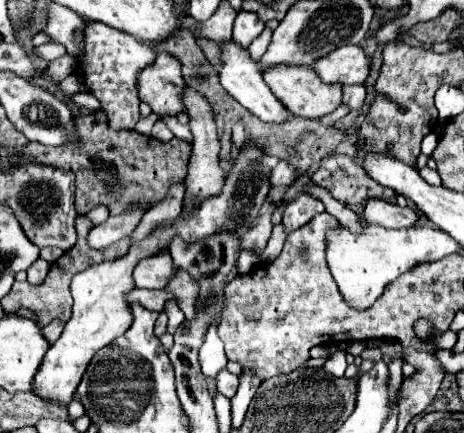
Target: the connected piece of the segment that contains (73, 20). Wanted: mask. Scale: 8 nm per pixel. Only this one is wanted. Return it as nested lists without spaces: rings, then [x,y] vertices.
[[[49,2],[47,4],[47,22],[41,32],[47,34],[51,42],[63,44],[67,48],[67,52],[77,58],[83,48],[81,46],[83,44],[83,36],[81,36],[83,26],[85,26],[85,20],[79,14],[75,14],[69,8],[63,8],[57,2]]]

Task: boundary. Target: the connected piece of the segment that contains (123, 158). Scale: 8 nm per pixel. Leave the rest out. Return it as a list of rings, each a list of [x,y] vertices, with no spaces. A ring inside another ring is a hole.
[[[101,110],[93,114],[79,114],[71,134],[77,142],[67,142],[55,148],[39,142],[27,142],[27,148],[23,148],[17,158],[71,170],[75,174],[75,208],[79,214],[87,214],[91,208],[101,204],[109,208],[111,216],[129,212],[135,204],[155,206],[167,198],[173,184],[183,182],[187,176],[191,144],[185,140],[171,138],[169,142],[161,142],[135,130],[115,132],[107,126],[107,118]]]

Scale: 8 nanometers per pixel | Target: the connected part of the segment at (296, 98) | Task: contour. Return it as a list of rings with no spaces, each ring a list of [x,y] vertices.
[[[281,64],[275,68],[263,70],[263,80],[271,88],[271,92],[279,98],[279,102],[293,114],[301,118],[321,118],[333,112],[341,104],[341,84],[325,84],[315,76],[309,66],[289,66]]]

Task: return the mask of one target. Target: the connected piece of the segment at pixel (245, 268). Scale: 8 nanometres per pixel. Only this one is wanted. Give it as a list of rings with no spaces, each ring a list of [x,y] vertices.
[[[243,250],[237,259],[237,272],[239,274],[248,274],[252,272],[260,263],[258,258],[255,258],[251,252]]]

